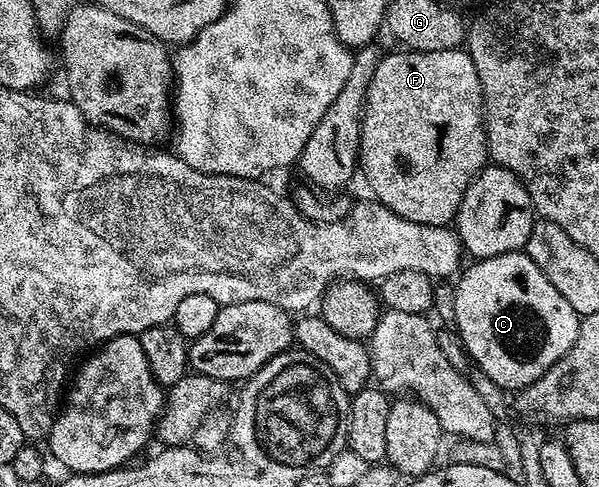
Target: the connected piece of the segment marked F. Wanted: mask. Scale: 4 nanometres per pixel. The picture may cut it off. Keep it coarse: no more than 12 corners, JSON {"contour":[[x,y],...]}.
{"contour":[[468,49],[382,57],[361,117],[372,197],[449,226],[484,170]]}

